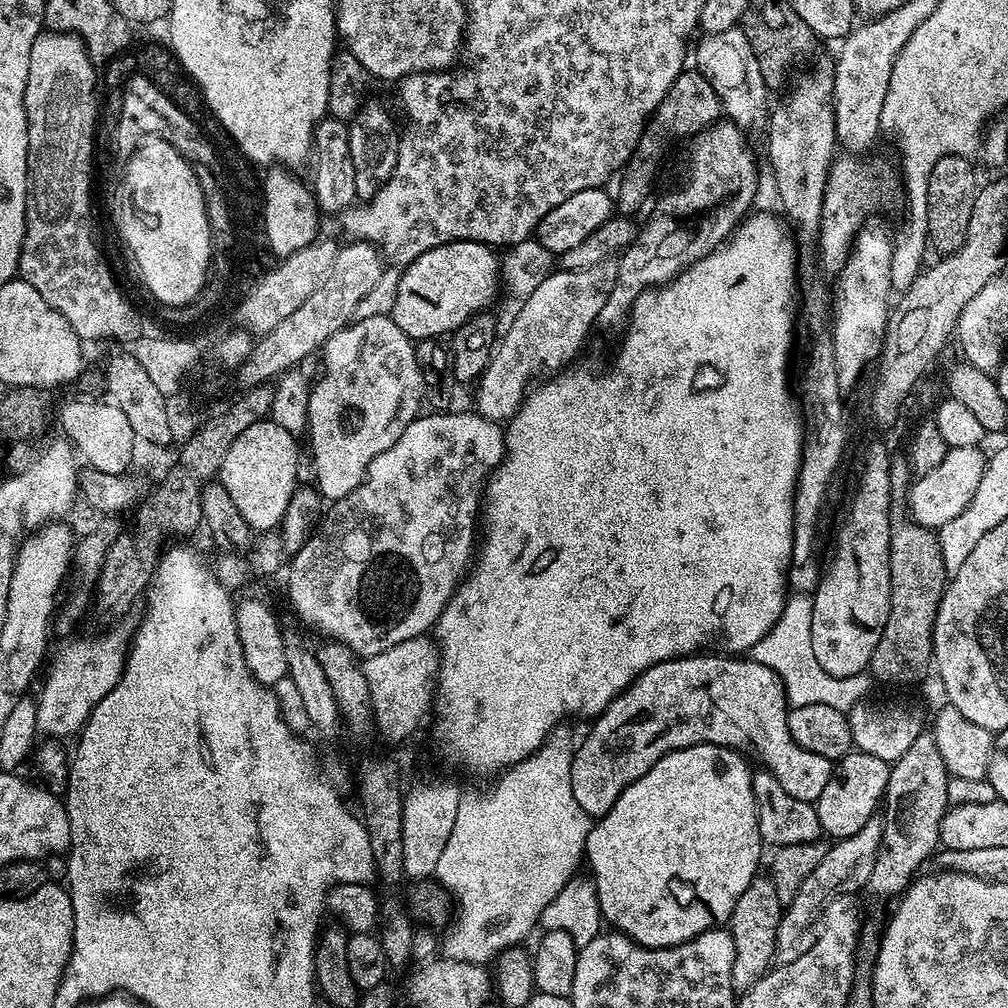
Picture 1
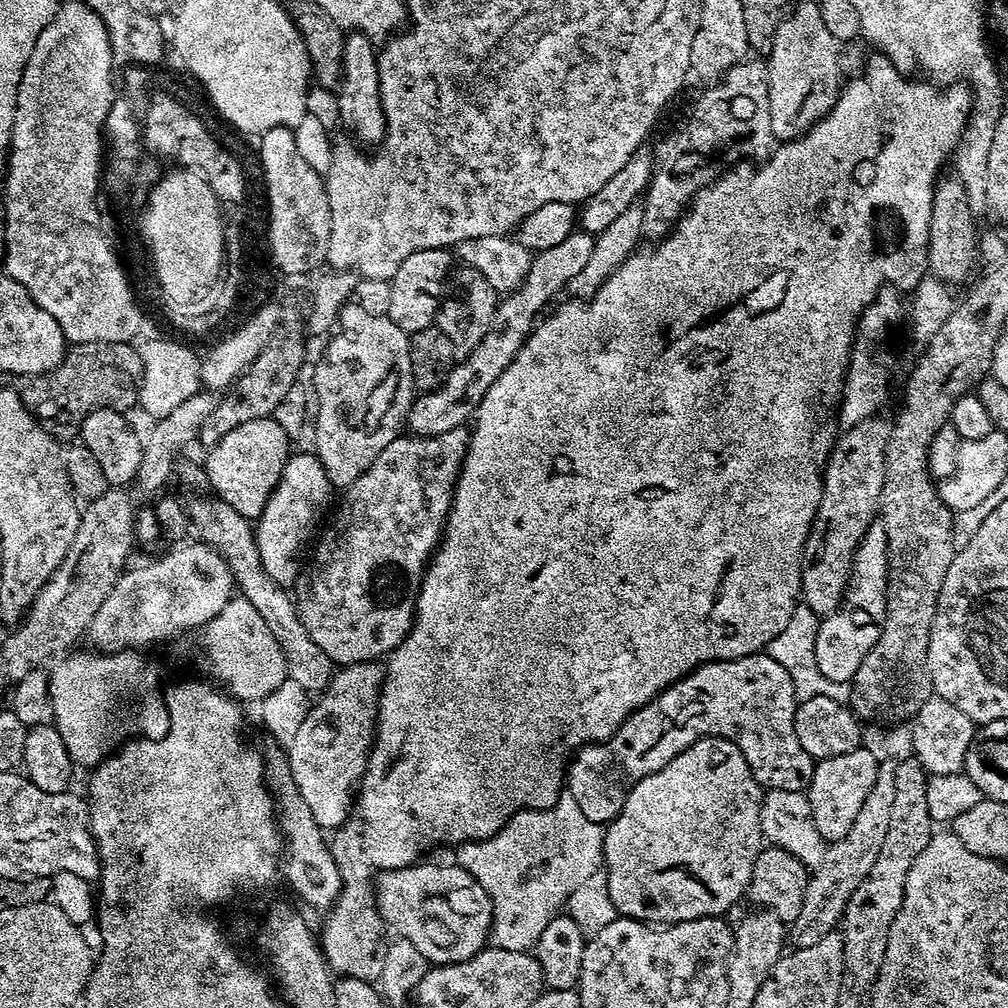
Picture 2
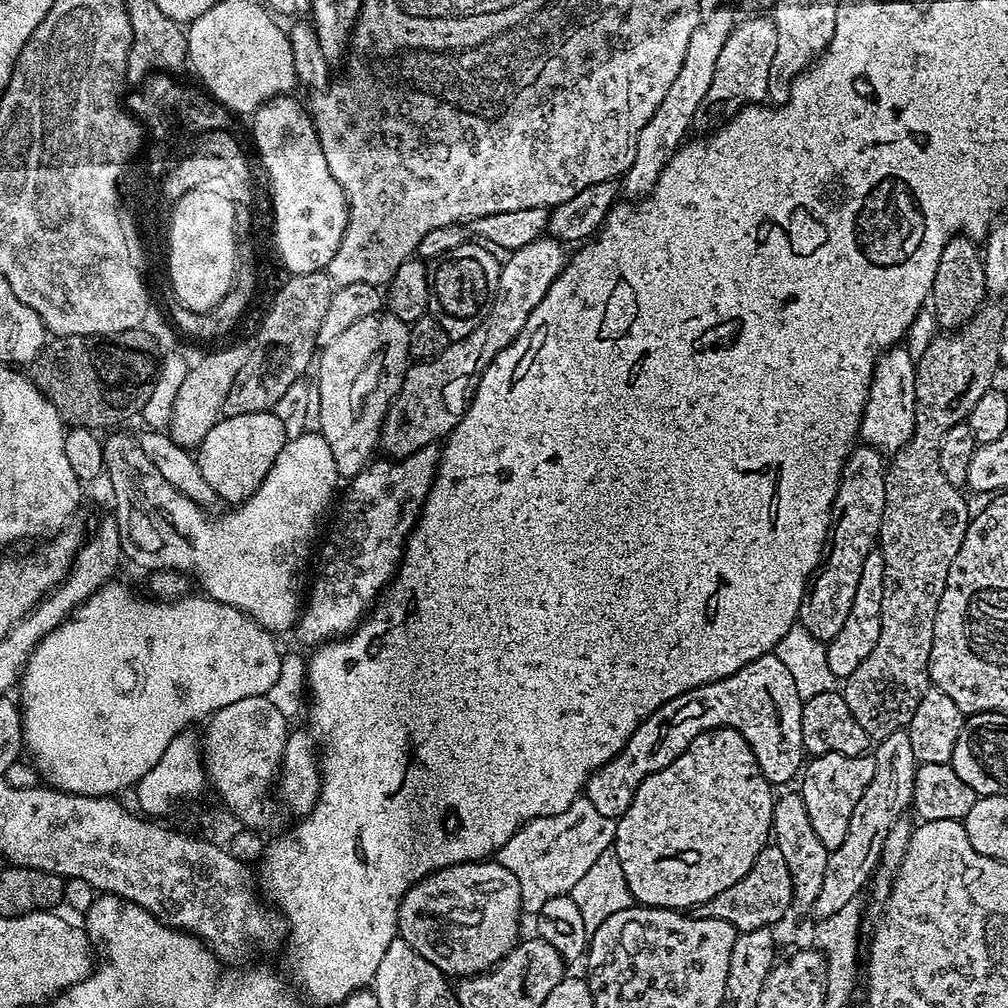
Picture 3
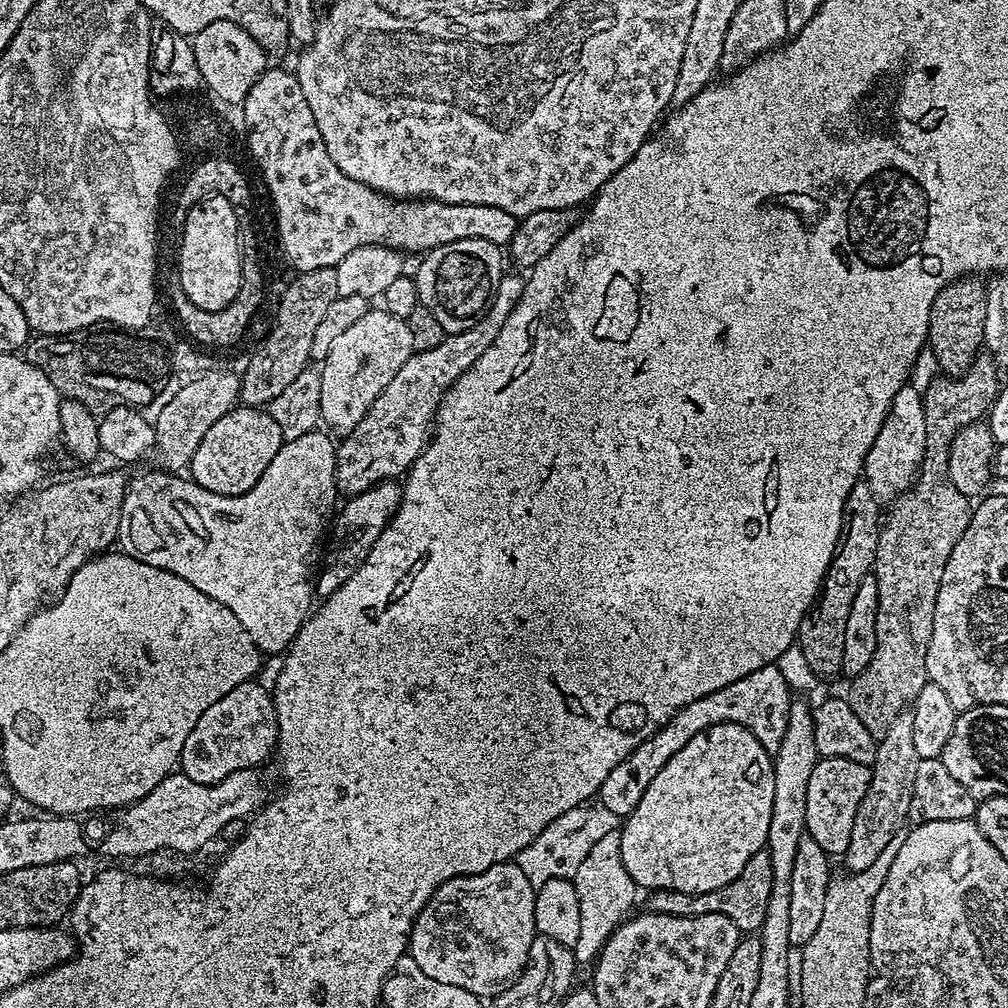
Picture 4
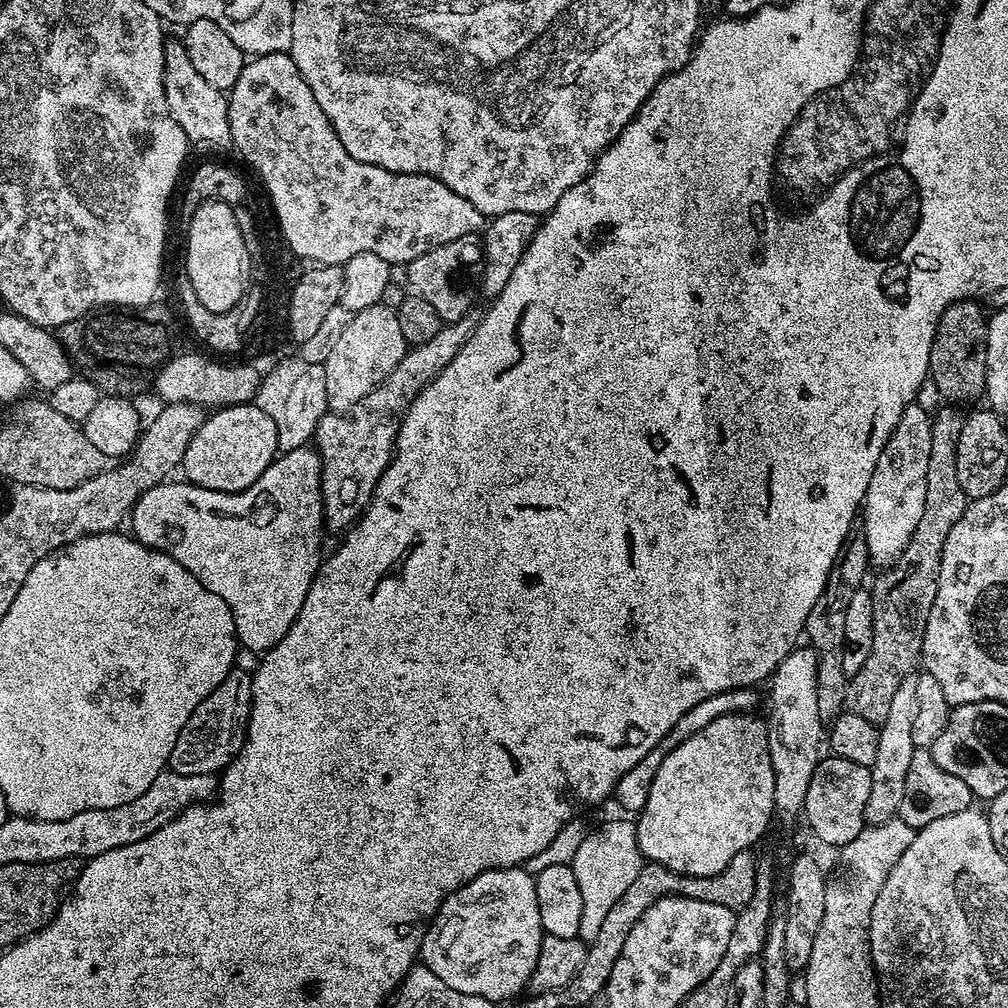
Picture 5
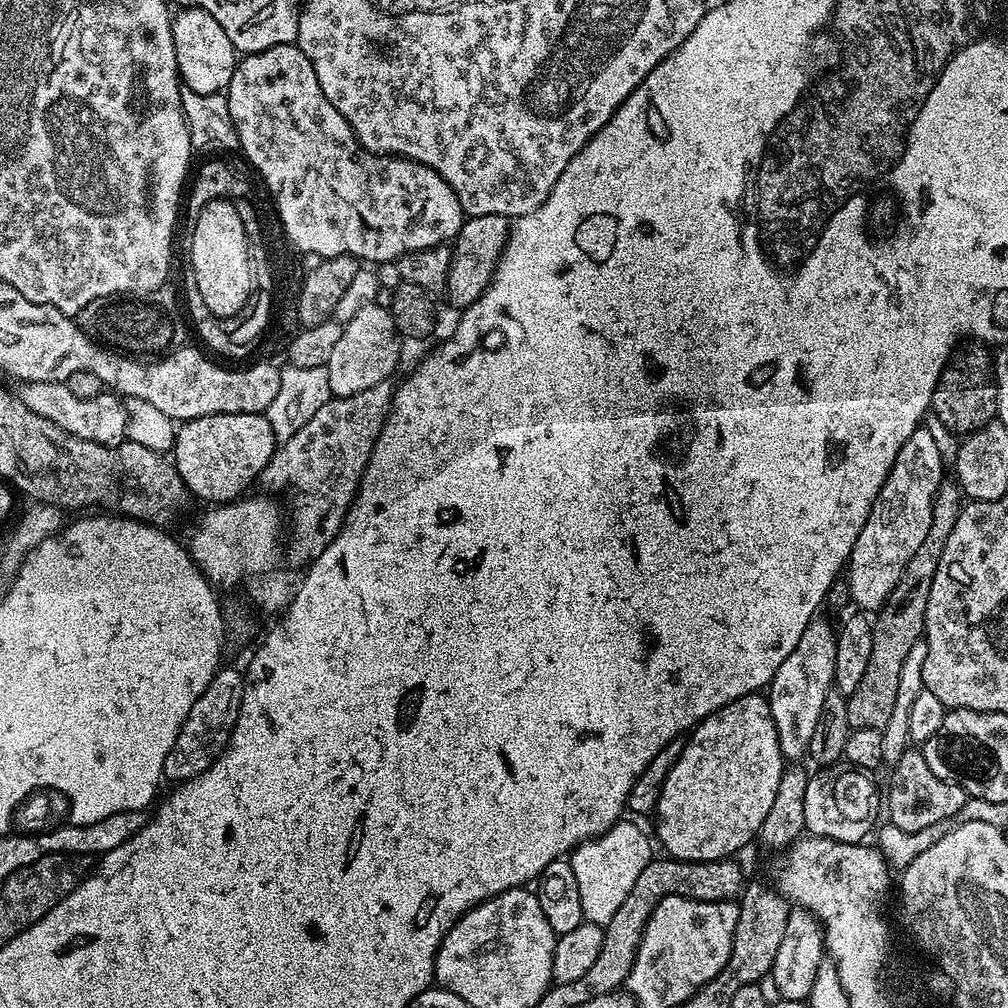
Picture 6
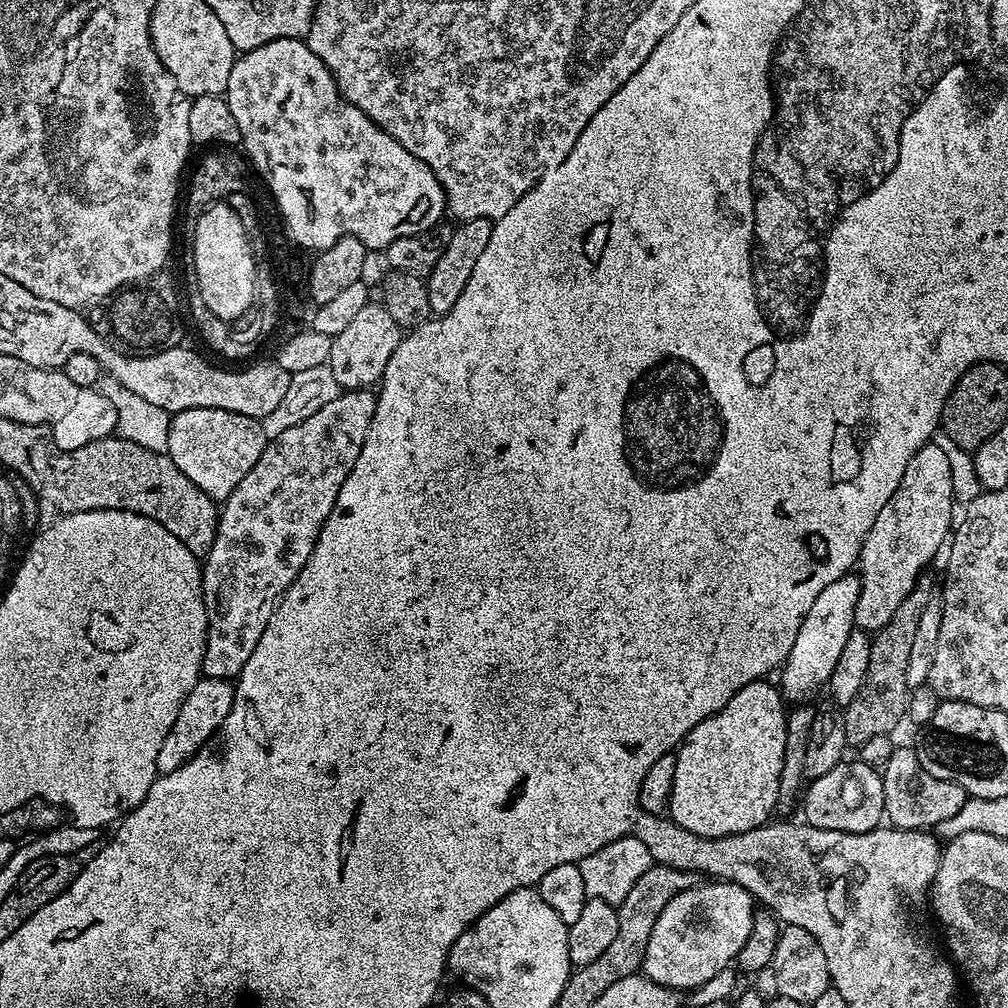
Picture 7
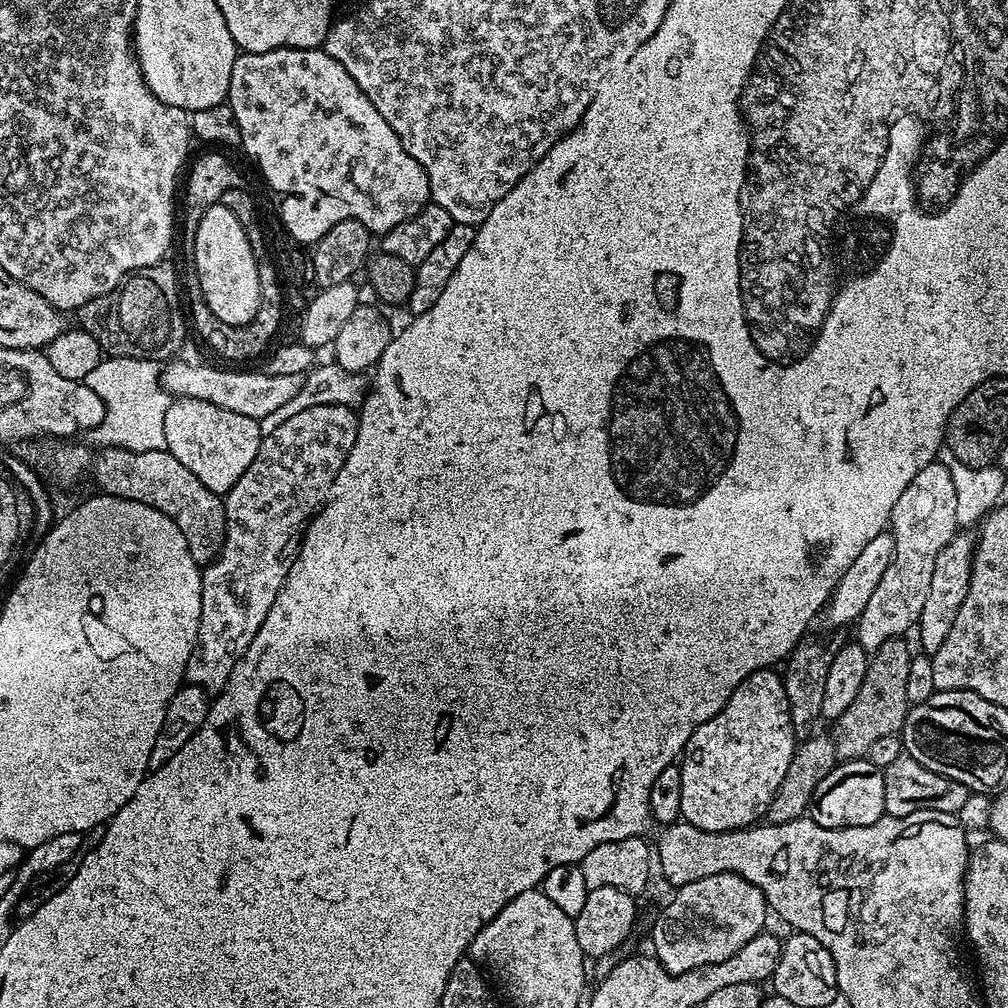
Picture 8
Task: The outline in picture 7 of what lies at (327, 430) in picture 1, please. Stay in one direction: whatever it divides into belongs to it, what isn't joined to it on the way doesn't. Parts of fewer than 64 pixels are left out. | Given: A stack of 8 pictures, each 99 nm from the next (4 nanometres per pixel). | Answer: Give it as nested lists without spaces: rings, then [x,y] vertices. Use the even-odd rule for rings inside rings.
[[[383,303],[367,304],[358,310],[356,317],[342,330],[342,334],[332,337],[330,358],[326,362],[332,368],[334,378],[344,390],[368,390],[384,377],[386,362],[390,354],[399,346],[402,329],[385,310]]]

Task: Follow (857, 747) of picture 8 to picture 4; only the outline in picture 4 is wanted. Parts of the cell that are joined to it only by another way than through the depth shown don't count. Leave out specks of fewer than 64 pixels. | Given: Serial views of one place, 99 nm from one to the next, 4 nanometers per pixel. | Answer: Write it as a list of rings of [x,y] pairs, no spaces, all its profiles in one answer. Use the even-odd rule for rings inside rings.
[[[987,354],[977,356],[961,376],[937,375],[937,380],[932,380],[922,392],[924,413],[926,414],[926,454],[922,454],[920,475],[912,483],[907,492],[901,492],[895,500],[891,501],[886,519],[883,521],[874,575],[878,582],[878,622],[876,623],[876,645],[874,658],[866,666],[866,670],[851,677],[846,693],[850,710],[858,714],[859,720],[864,723],[866,730],[874,734],[878,741],[890,730],[894,718],[904,712],[918,698],[918,690],[930,683],[926,670],[926,650],[930,646],[930,634],[934,630],[934,606],[938,598],[938,586],[942,582],[942,570],[946,570],[946,562],[950,558],[950,550],[962,538],[968,525],[970,515],[970,500],[950,482],[950,446],[954,438],[958,438],[958,430],[977,423],[987,413],[996,397],[998,383],[996,384],[998,369],[991,357]]]

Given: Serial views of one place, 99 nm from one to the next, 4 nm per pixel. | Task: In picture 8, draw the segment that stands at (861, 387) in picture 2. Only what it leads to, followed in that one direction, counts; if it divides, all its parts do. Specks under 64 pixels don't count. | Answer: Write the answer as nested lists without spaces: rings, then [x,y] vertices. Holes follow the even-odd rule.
[[[933,462],[918,470],[918,474],[914,474],[914,482],[902,490],[902,498],[898,498],[890,521],[890,531],[896,543],[894,558],[886,574],[882,574],[882,582],[878,582],[874,594],[870,594],[866,610],[862,610],[860,617],[854,621],[855,639],[869,654],[880,648],[882,642],[903,637],[904,631],[919,621],[922,605],[930,594],[934,561],[958,531],[957,510],[954,478],[950,478],[950,470],[946,470],[942,463]]]

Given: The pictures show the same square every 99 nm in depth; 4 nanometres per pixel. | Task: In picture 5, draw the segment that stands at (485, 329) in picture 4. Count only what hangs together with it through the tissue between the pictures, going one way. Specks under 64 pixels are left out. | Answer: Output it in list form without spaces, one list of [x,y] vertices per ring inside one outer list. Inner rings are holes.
[[[475,315],[445,323],[430,338],[430,342],[409,347],[394,366],[387,380],[380,384],[362,402],[348,412],[327,411],[318,421],[314,435],[314,447],[320,454],[320,489],[324,495],[324,518],[327,527],[343,533],[355,525],[358,514],[372,500],[374,490],[396,451],[396,435],[400,419],[414,402],[416,395],[462,350],[462,346],[476,329]]]

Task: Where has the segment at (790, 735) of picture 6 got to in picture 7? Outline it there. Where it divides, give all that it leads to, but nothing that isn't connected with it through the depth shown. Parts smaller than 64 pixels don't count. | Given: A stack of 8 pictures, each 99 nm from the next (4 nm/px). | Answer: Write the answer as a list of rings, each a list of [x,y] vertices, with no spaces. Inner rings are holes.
[[[849,574],[838,578],[838,582],[830,582],[818,599],[810,605],[806,618],[802,618],[802,627],[798,630],[798,638],[794,638],[794,646],[790,646],[788,659],[782,665],[779,673],[779,687],[788,702],[804,702],[816,691],[823,689],[828,683],[830,674],[842,654],[842,646],[846,646],[846,638],[856,628],[854,610],[858,606],[860,593],[860,577]]]

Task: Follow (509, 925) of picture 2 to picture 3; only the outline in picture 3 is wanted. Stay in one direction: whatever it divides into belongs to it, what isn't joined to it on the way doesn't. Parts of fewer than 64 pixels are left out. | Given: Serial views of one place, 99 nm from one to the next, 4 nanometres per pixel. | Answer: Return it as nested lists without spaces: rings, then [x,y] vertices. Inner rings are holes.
[[[581,798],[574,801],[566,810],[562,810],[562,814],[543,816],[522,825],[510,838],[510,842],[506,842],[506,846],[500,848],[498,863],[506,866],[506,870],[510,870],[510,874],[514,874],[514,878],[518,878],[521,909],[525,913],[538,914],[542,910],[542,906],[546,906],[546,902],[550,902],[550,898],[569,895],[574,890],[574,886],[578,886],[578,882],[586,874],[586,870],[590,870],[590,866],[594,866],[594,862],[598,862],[598,858],[603,852],[609,851],[613,847],[615,838],[616,821],[606,818],[606,814],[594,810],[592,803],[586,798]]]

